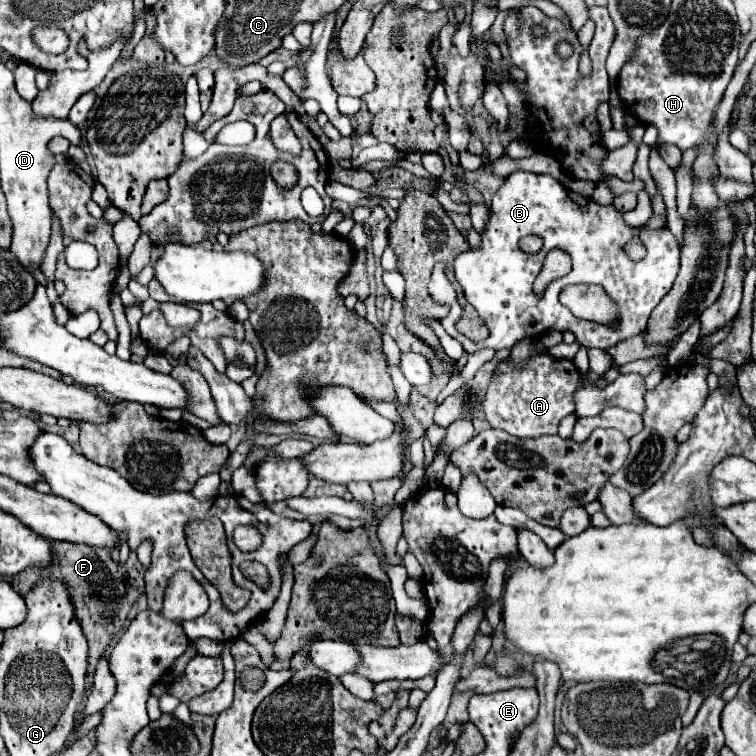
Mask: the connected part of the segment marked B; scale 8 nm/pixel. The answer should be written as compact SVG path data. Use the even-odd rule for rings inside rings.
M514 171L506 177L504 185L492 199L490 219L482 233L480 245L454 259L456 279L462 285L468 303L472 303L486 321L490 337L482 343L472 343L458 333L456 321L460 319L460 303L456 301L454 289L446 279L444 267L434 267L428 293L436 303L450 307L448 317L442 319L442 327L450 337L460 341L468 353L476 353L482 347L492 347L496 351L512 349L522 339L538 339L546 329L556 329L560 333L572 331L576 341L586 349L608 349L618 343L618 339L634 337L646 329L652 309L672 287L674 273L678 273L680 247L668 229L642 229L638 235L644 241L648 255L636 263L622 249L632 239L632 227L624 223L622 213L616 211L614 205L598 205L592 197L580 197L550 175ZM526 235L542 237L544 247L540 253L528 255L520 251L518 241ZM550 249L566 251L572 257L572 271L566 277L550 283L542 297L536 297L532 293L532 283L538 277L544 257ZM574 283L602 285L610 299L620 307L620 323L598 325L574 317L570 309L558 301L560 291Z

